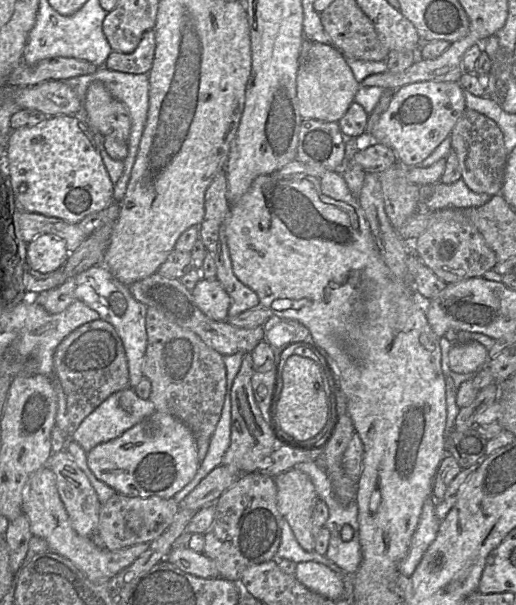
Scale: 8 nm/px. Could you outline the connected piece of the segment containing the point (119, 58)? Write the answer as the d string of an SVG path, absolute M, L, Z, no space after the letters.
M146 31L137 48L131 53L112 51L103 67L131 74L148 74L150 71L156 47L155 32Z

